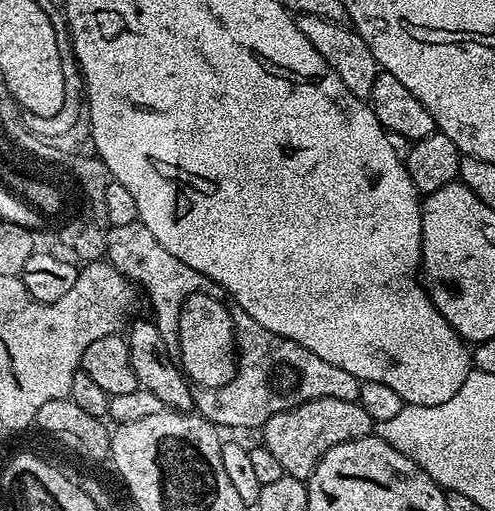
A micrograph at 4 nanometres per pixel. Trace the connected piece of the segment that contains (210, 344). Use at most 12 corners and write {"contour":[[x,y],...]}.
{"contour":[[190,294],[179,364],[203,390],[234,379],[234,327],[219,298]]}

